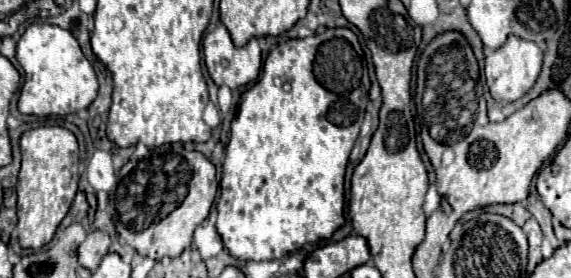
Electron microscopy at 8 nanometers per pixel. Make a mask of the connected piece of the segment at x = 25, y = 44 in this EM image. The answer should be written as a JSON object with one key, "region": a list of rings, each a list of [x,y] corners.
{"region":[[[30,24],[18,40],[16,58],[24,68],[24,86],[18,100],[22,114],[66,116],[92,104],[98,94],[98,80],[92,64],[82,54],[72,32],[54,24]]]}

